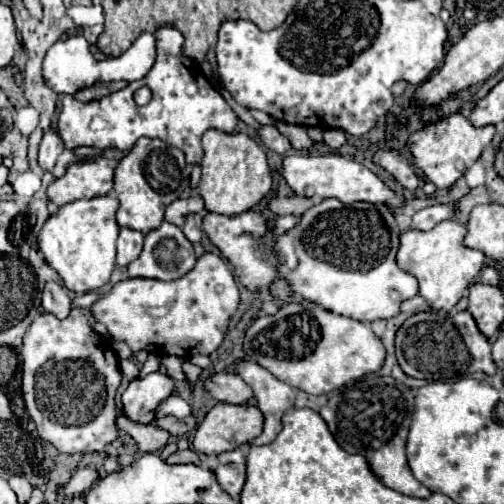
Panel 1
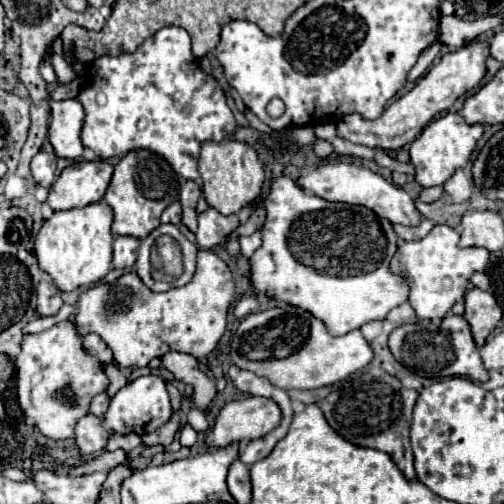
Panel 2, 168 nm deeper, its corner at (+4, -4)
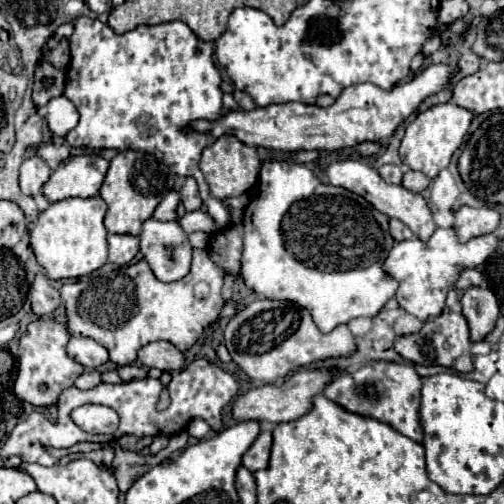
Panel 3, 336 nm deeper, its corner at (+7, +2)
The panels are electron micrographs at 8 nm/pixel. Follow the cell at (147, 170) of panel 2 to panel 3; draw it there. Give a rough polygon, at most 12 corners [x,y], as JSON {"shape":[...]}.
{"shape":[[145,151],[111,159],[109,233],[139,235],[175,181]]}

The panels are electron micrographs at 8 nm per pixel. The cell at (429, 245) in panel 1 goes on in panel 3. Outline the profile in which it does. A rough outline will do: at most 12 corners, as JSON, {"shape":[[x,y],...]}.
{"shape":[[437,227],[397,243],[383,263],[399,305],[441,315],[461,271],[497,249],[493,233],[461,243]]}

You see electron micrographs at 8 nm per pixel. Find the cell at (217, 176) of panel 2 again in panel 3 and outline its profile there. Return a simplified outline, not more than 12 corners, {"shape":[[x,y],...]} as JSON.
{"shape":[[221,135],[199,169],[223,201],[257,183],[255,147]]}

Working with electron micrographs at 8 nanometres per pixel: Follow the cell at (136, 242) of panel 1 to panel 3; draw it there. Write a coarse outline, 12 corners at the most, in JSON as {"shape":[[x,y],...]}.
{"shape":[[107,235],[109,261],[123,267],[139,253],[139,237]]}

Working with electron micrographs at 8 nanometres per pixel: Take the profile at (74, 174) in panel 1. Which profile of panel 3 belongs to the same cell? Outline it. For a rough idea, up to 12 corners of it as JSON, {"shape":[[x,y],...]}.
{"shape":[[101,155],[63,161],[43,195],[55,203],[95,197],[109,161]]}

